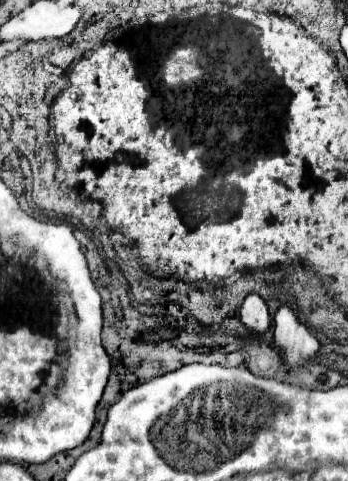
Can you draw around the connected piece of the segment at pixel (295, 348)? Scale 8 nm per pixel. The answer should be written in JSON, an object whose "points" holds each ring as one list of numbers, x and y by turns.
{"points":[[281,304,275,312,275,342,289,366,301,366,319,350,319,340,307,324,299,320,289,304]]}

